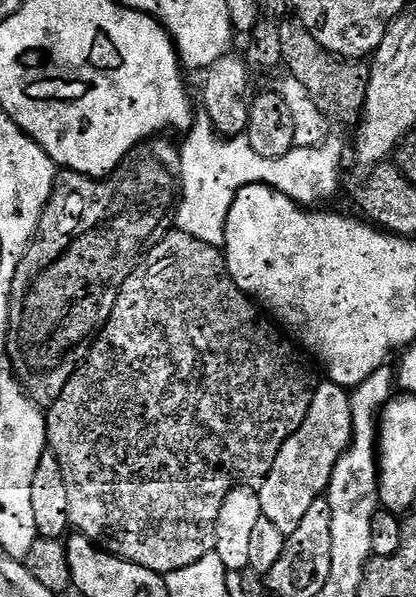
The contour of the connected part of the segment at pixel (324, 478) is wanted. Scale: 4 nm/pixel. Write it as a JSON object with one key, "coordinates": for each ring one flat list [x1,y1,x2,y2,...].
{"coordinates":[[324,381,317,386,306,421,282,445,270,473,259,484,260,514,287,537,298,529,310,505,328,490,338,461,352,444,352,396,337,383]]}

